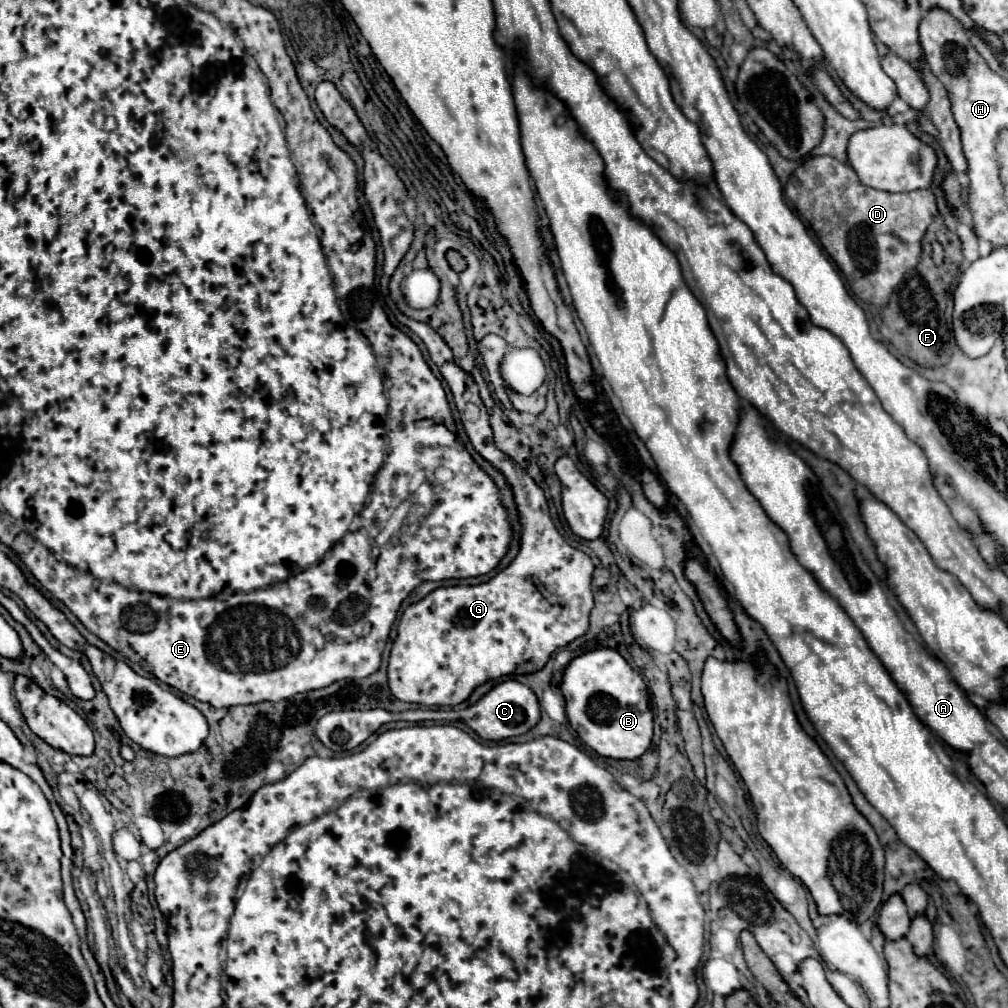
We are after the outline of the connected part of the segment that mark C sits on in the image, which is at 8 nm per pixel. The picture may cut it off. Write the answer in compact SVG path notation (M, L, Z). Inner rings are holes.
M508 679L508 681L494 685L480 701L466 707L464 711L458 711L458 709L450 709L450 711L446 711L446 709L440 709L440 711L416 709L416 711L404 711L402 721L412 721L412 723L420 723L420 721L464 721L482 739L502 741L506 737L522 735L528 729L532 729L540 721L540 707L538 707L536 695L526 685L522 685L514 679Z

